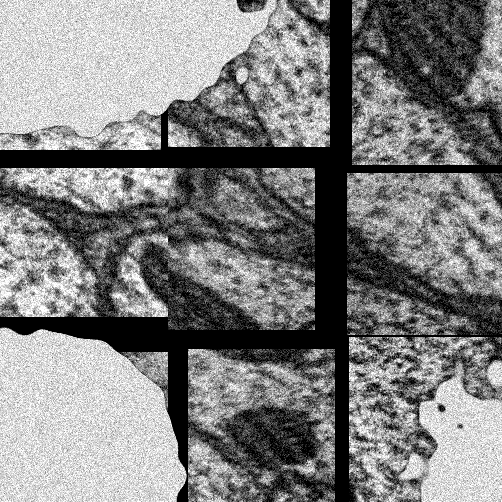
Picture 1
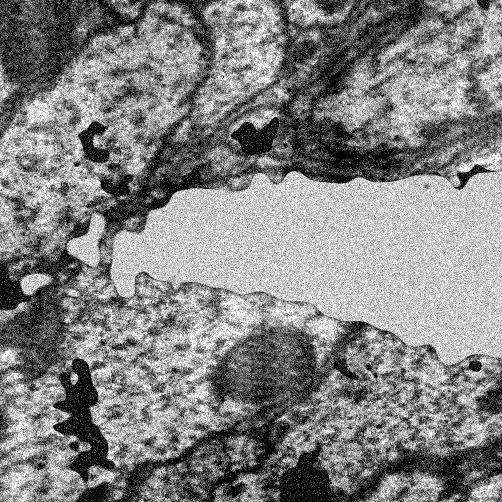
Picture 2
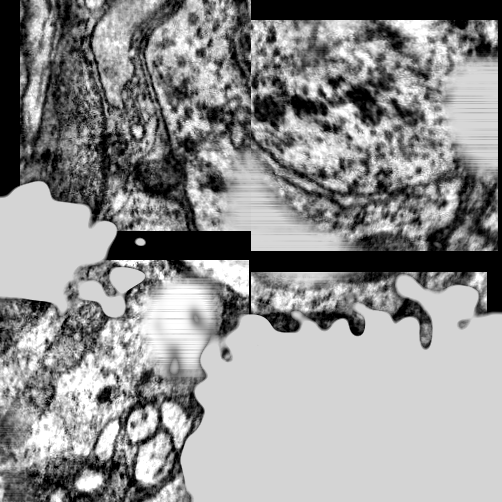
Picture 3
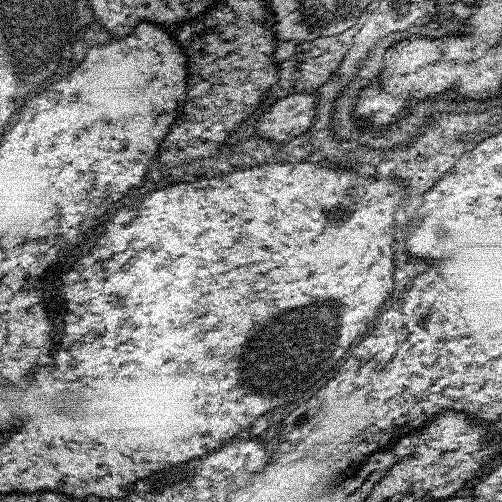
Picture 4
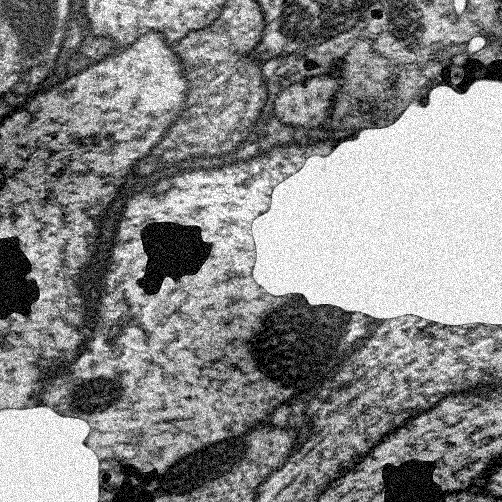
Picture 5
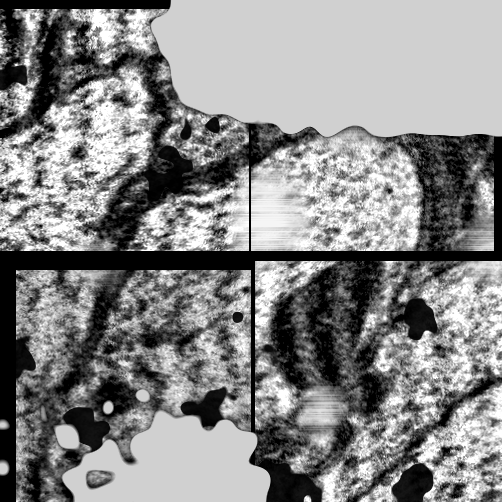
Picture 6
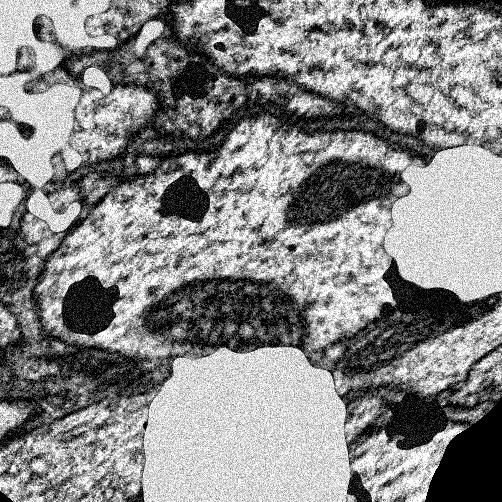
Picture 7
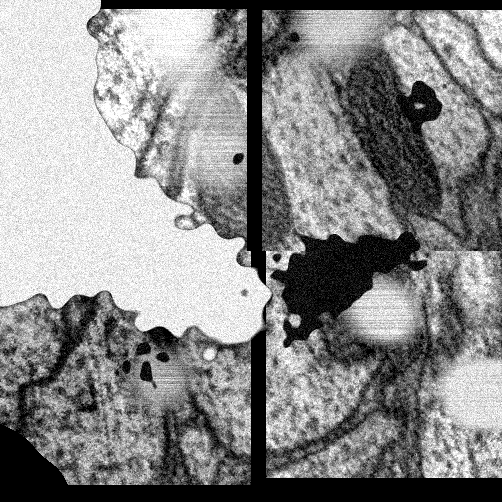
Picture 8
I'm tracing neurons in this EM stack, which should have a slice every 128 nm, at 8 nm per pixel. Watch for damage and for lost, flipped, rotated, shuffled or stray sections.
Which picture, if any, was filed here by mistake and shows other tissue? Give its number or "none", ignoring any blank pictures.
3

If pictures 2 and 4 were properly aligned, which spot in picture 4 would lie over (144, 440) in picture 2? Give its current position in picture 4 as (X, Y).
(139, 449)

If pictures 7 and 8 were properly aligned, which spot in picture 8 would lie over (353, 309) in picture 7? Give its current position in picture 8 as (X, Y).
(364, 174)

